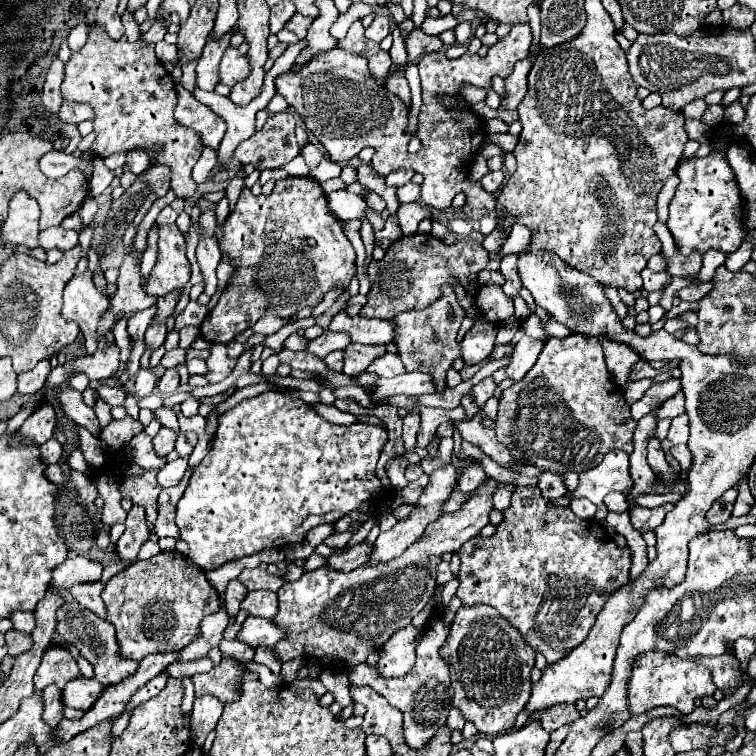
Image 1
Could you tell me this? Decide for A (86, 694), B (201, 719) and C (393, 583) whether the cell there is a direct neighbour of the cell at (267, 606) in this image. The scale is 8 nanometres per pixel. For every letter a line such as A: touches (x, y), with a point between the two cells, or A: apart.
A: apart
B: apart
C: touches (278, 606)

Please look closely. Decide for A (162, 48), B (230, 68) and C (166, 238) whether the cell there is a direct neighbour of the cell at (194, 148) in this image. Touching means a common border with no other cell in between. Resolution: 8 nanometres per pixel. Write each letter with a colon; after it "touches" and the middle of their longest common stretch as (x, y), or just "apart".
A: touches (156, 55)
B: apart
C: apart

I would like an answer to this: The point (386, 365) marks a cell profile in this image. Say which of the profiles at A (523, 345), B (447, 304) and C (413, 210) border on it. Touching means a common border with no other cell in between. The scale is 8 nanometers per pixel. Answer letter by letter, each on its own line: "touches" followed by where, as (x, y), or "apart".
A: apart
B: touches (402, 362)
C: apart

